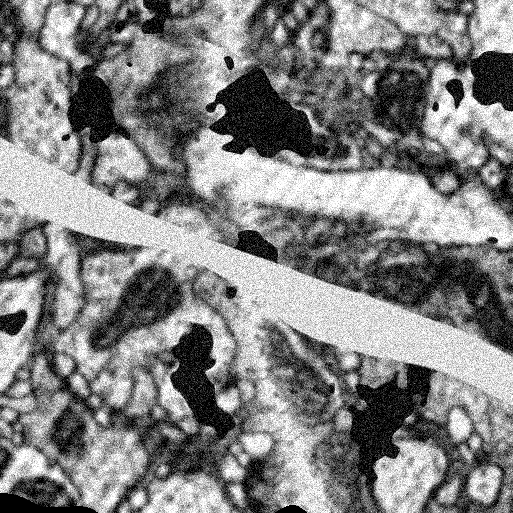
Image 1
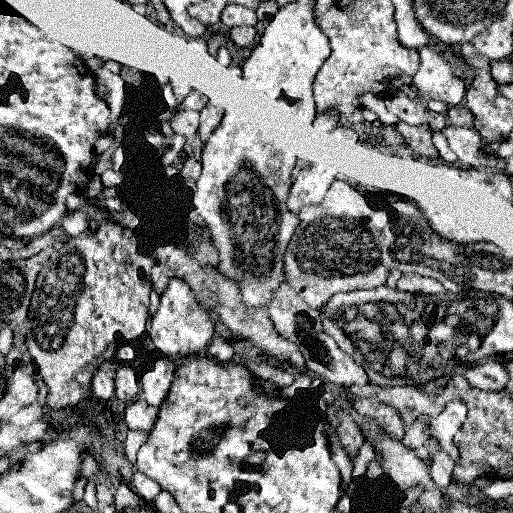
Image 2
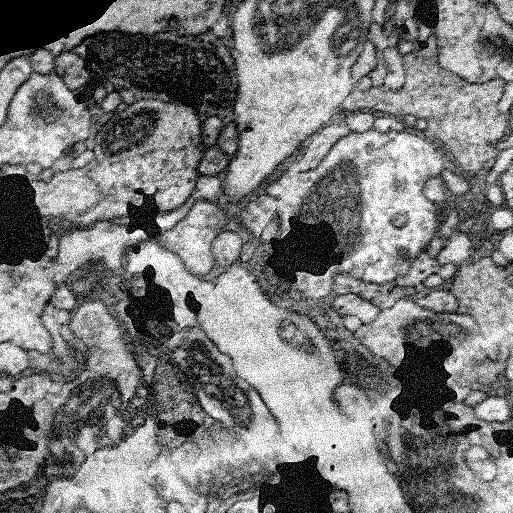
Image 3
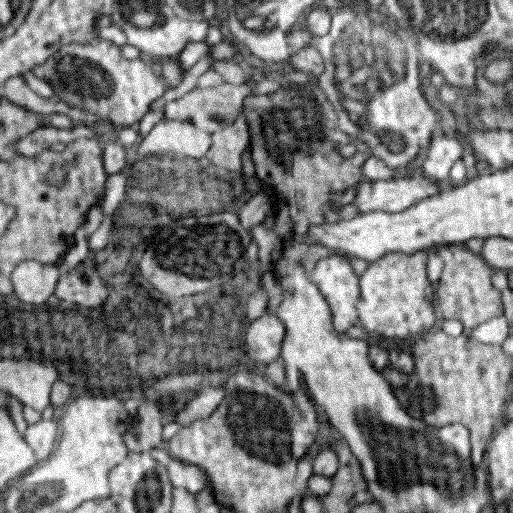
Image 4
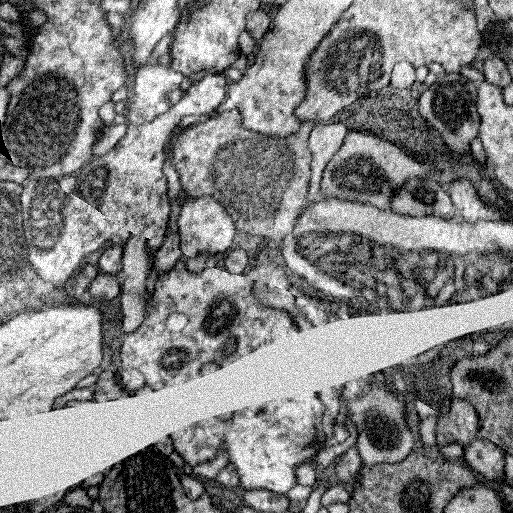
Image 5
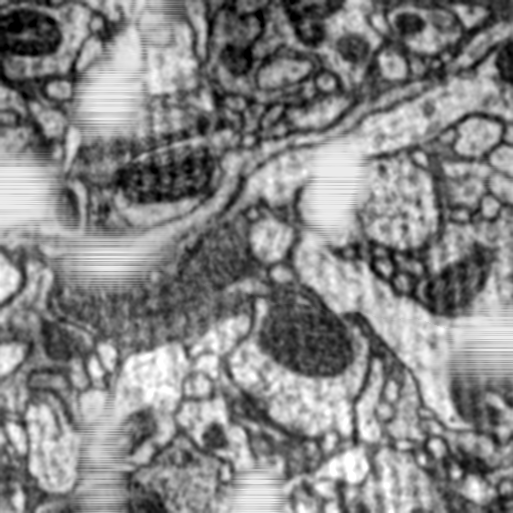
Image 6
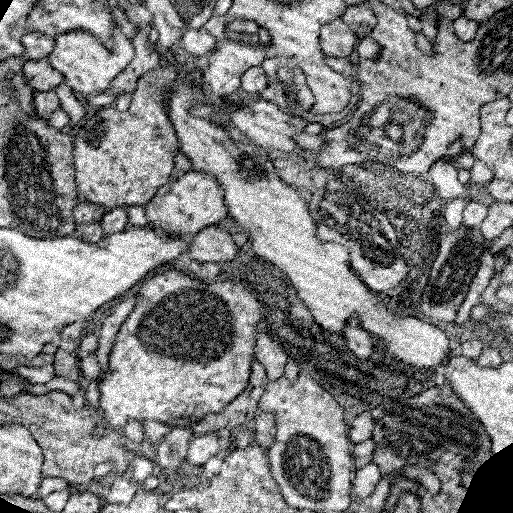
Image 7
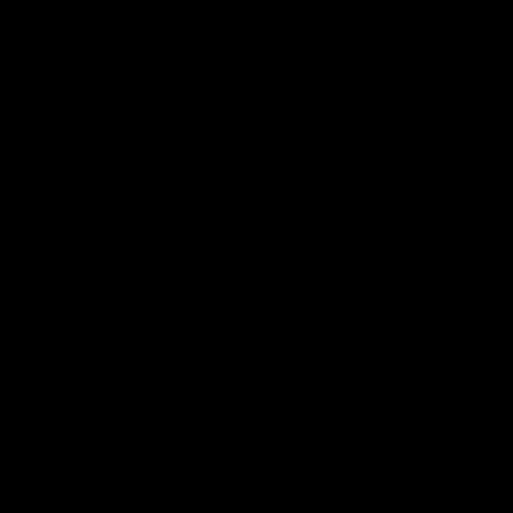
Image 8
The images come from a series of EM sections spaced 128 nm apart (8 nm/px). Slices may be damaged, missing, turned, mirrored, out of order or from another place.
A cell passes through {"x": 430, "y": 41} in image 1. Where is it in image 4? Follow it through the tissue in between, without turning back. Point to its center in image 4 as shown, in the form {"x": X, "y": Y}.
{"x": 115, "y": 154}

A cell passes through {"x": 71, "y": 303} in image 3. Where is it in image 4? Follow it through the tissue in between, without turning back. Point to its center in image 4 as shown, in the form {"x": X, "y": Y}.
{"x": 374, "y": 170}

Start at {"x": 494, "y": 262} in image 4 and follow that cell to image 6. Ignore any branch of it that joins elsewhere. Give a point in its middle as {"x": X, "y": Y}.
{"x": 477, "y": 135}

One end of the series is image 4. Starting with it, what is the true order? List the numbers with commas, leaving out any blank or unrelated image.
4, 6, 7, 3, 1, 5, 2

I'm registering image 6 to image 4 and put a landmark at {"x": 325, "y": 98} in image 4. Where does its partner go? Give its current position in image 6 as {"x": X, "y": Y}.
{"x": 276, "y": 25}

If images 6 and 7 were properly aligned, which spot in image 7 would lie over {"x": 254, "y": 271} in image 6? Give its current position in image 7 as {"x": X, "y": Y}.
{"x": 232, "y": 279}

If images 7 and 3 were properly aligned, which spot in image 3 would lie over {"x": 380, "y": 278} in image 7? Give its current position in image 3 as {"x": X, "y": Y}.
{"x": 260, "y": 404}

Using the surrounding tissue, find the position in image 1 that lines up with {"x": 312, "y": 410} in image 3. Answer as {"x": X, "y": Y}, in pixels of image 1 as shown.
{"x": 336, "y": 206}

